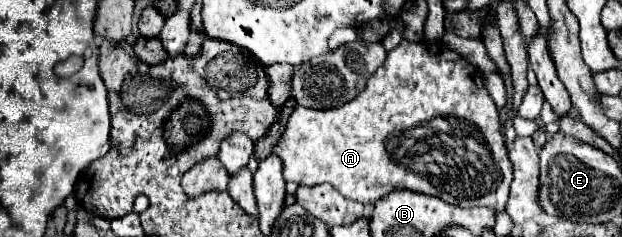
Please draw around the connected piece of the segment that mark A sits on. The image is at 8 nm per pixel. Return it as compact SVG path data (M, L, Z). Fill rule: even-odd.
M403 39L399 43L399 47L389 51L385 65L379 67L379 71L375 71L375 75L371 75L371 81L367 83L365 91L343 107L323 109L323 111L295 107L295 111L291 113L291 117L287 121L287 129L285 129L283 137L279 139L279 143L275 145L273 153L283 159L283 165L285 165L283 175L287 181L295 181L299 185L331 183L333 187L337 187L337 191L341 191L343 197L349 197L359 203L377 203L379 199L383 199L385 195L389 195L395 189L409 189L409 191L417 191L423 195L439 197L447 203L461 205L461 207L481 207L483 205L483 207L491 207L495 211L505 211L505 205L509 199L509 185L513 181L513 163L509 159L505 137L501 133L501 115L483 85L483 73L475 65L467 63L467 59L463 59L459 53L445 47L443 43L429 43L429 41L409 43L407 39Z

